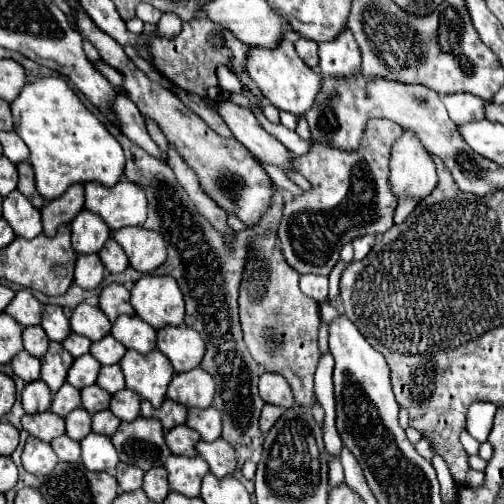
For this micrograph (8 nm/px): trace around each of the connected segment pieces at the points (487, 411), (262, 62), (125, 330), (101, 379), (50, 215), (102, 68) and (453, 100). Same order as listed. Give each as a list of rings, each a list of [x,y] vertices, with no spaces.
[[[475,402],[469,408],[469,414],[467,414],[467,432],[477,442],[485,442],[487,440],[489,428],[493,426],[495,410],[497,408],[493,408],[493,404],[487,404],[487,402]]]
[[[283,40],[275,50],[251,48],[247,56],[247,72],[273,106],[297,116],[303,116],[313,106],[313,100],[321,90],[321,76],[299,58],[291,40]]]
[[[119,316],[111,328],[111,334],[125,344],[125,348],[133,348],[139,354],[155,350],[155,330],[139,316]]]
[[[117,364],[113,366],[101,366],[99,370],[99,376],[97,376],[97,384],[107,390],[109,394],[115,394],[119,390],[125,388],[125,382],[123,382],[123,372]]]
[[[71,184],[59,198],[45,202],[45,206],[41,208],[43,234],[53,236],[59,224],[69,224],[83,210],[83,204],[85,196],[81,184]]]
[[[93,62],[97,68],[99,68],[99,72],[115,86],[115,88],[119,88],[121,86],[121,74],[119,72],[115,72],[113,68],[109,68],[107,64],[101,64],[101,62]]]
[[[443,94],[441,100],[455,124],[483,120],[483,100],[473,94]]]

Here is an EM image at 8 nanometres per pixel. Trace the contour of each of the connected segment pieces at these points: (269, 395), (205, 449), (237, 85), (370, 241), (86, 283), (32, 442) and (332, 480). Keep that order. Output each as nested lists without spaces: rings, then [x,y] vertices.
[[[263,372],[259,378],[259,394],[269,404],[277,404],[281,408],[293,406],[293,392],[281,374]]]
[[[217,438],[215,442],[199,440],[197,442],[197,452],[199,452],[199,456],[203,456],[207,460],[209,472],[217,478],[223,478],[223,476],[231,474],[237,466],[233,446],[229,442],[225,442],[223,438]]]
[[[219,66],[217,68],[217,78],[219,78],[219,86],[227,92],[243,92],[243,84],[237,76],[233,76],[233,72],[229,72],[229,68],[225,66]]]
[[[371,234],[353,240],[353,248],[355,248],[355,258],[353,260],[361,260],[373,246],[375,246],[375,236],[371,236]]]
[[[85,254],[77,258],[77,264],[75,264],[75,284],[77,286],[91,290],[101,284],[103,274],[105,274],[105,266],[97,254]]]
[[[27,438],[21,452],[21,462],[27,472],[47,476],[57,466],[59,458],[47,442],[41,442],[39,438]]]
[[[331,456],[329,458],[329,484],[341,484],[343,480],[343,468],[341,468],[341,460],[339,456]]]

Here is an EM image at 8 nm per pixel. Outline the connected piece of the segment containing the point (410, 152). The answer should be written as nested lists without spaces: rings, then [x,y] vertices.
[[[403,130],[391,148],[389,184],[397,198],[415,196],[419,200],[437,186],[433,156],[409,130]]]

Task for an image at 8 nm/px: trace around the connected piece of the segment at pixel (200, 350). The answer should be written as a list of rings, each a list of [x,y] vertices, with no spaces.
[[[165,326],[157,330],[157,348],[169,358],[175,372],[197,368],[205,354],[201,334],[189,326]]]

